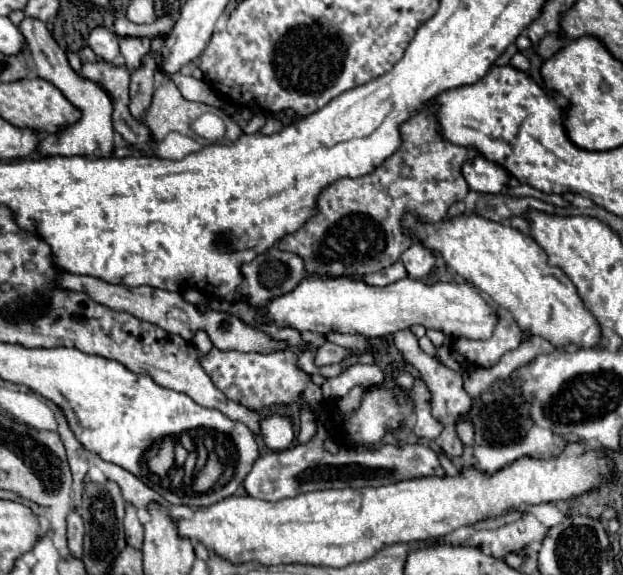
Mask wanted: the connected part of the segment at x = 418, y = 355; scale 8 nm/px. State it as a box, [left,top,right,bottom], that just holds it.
[394,329,472,457]

